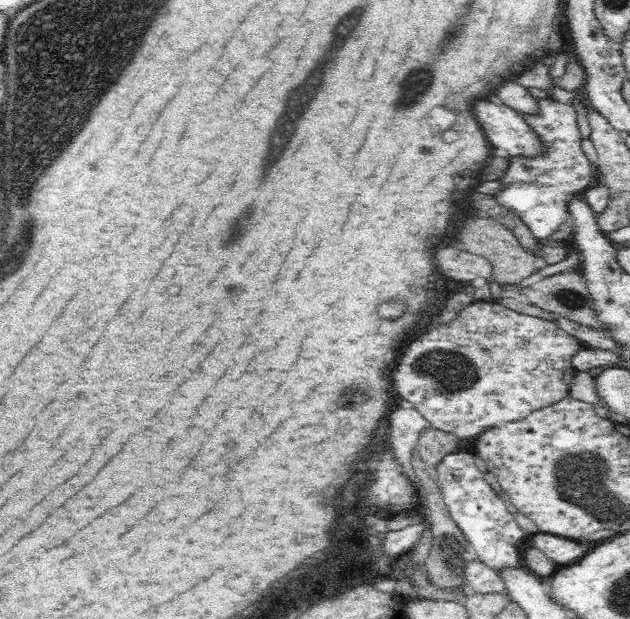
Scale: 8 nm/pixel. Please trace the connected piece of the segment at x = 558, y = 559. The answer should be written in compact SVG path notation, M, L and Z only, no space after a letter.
M545 533L533 534L532 547L538 548L558 567L571 566L587 553L587 546L582 542Z

